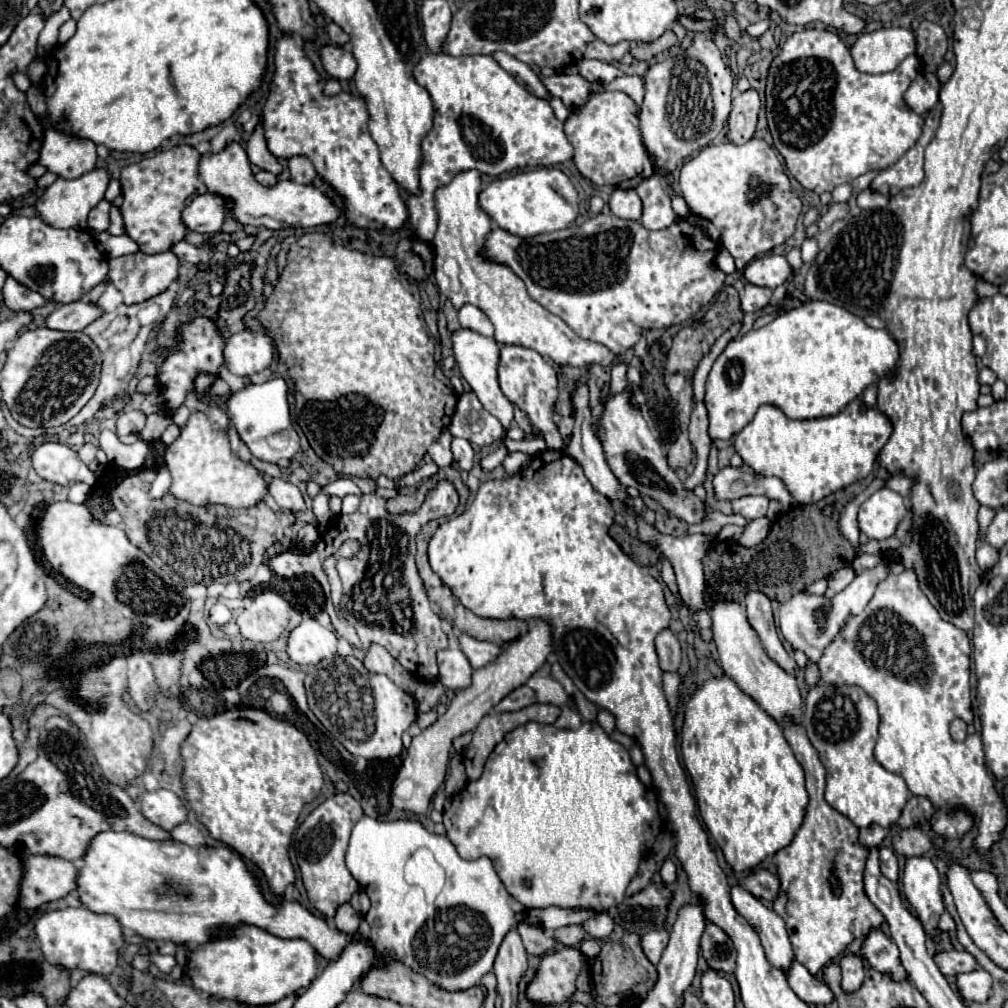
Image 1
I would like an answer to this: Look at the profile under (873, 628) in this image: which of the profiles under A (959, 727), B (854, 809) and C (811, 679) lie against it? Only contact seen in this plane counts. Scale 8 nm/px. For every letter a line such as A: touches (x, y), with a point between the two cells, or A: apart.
A: touches (950, 733)
B: touches (877, 731)
C: touches (819, 672)

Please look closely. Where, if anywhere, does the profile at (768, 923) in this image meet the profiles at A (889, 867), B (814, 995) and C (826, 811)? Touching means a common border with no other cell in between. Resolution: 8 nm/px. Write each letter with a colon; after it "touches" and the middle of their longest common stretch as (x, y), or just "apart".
A: apart
B: touches (789, 968)
C: touches (786, 931)

